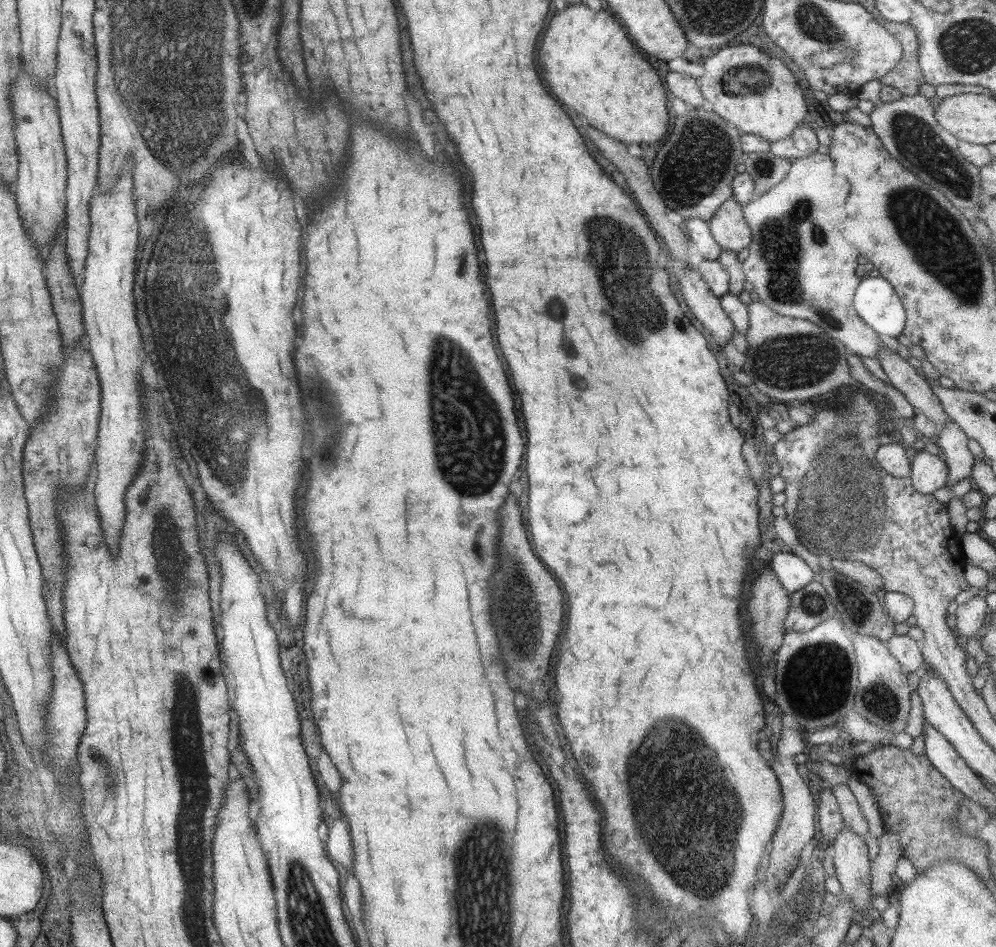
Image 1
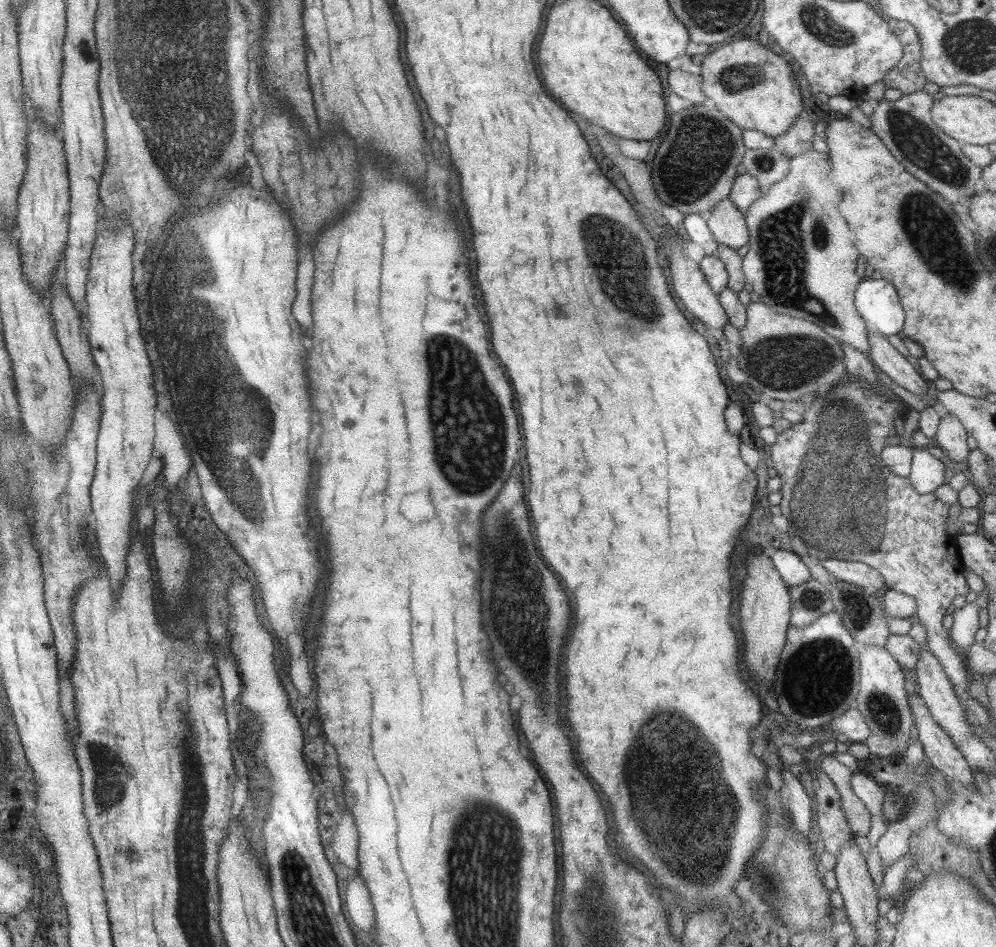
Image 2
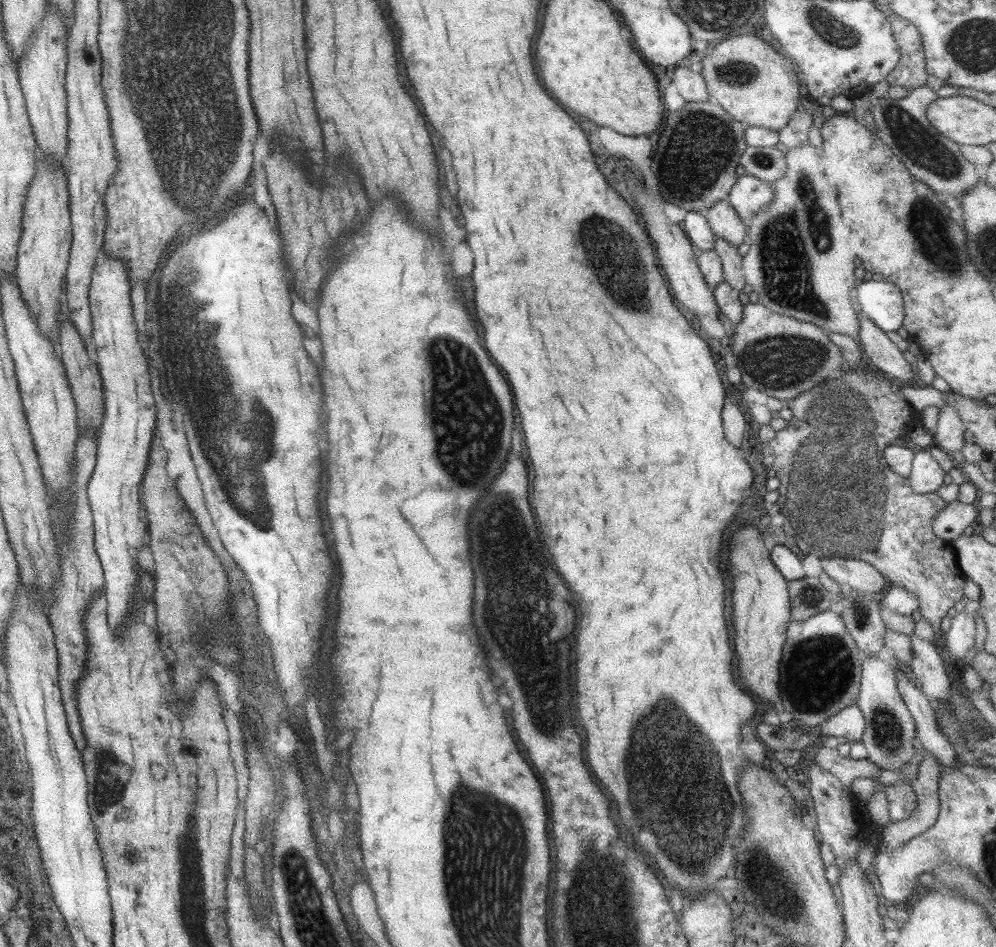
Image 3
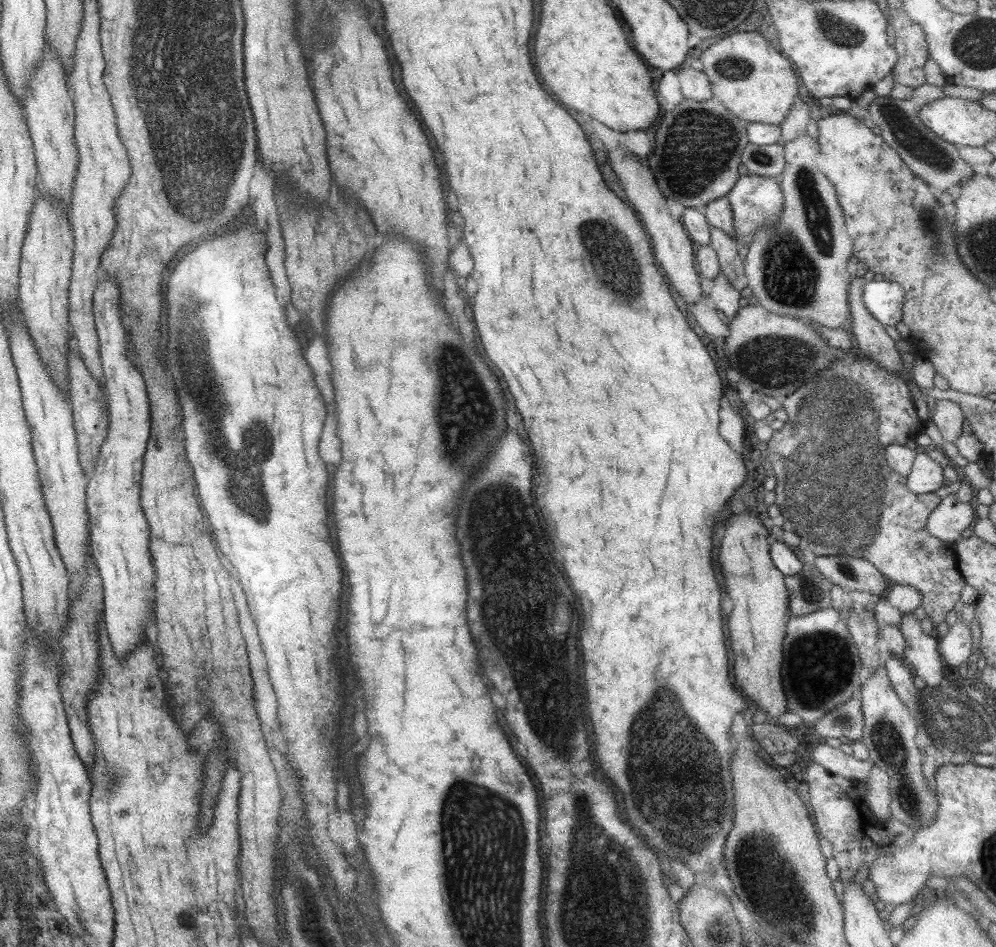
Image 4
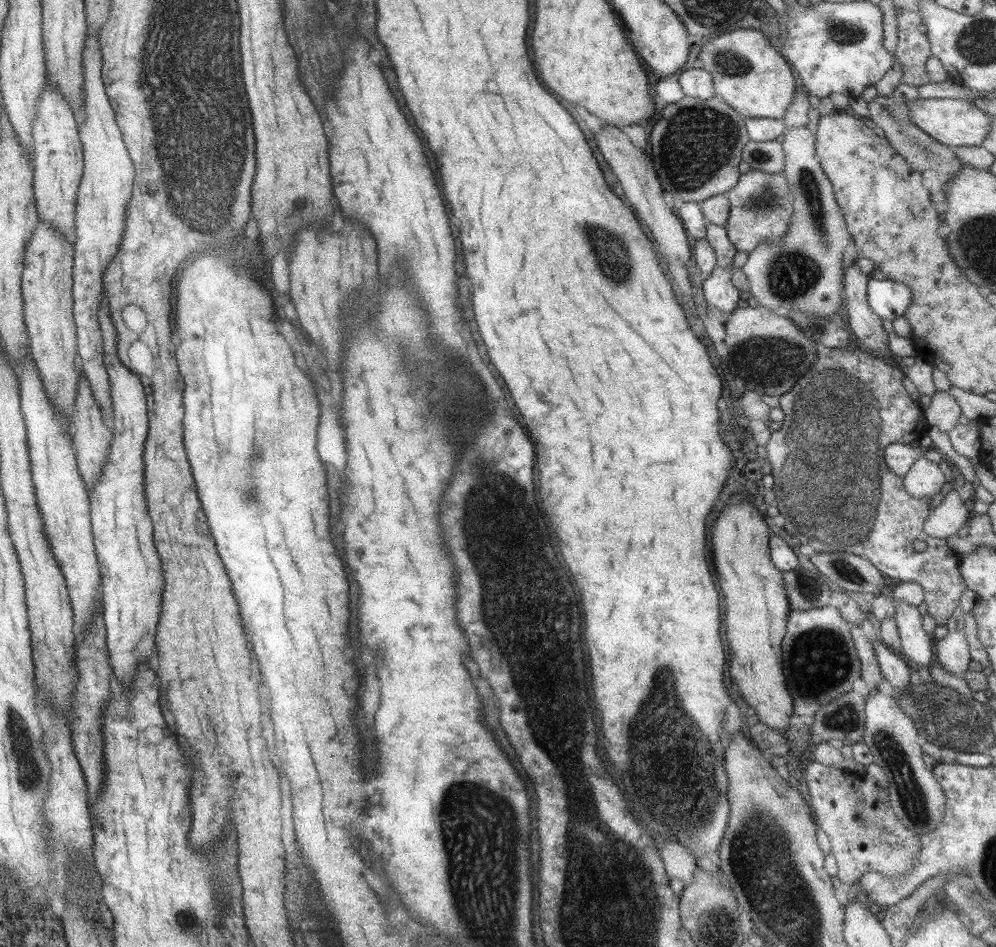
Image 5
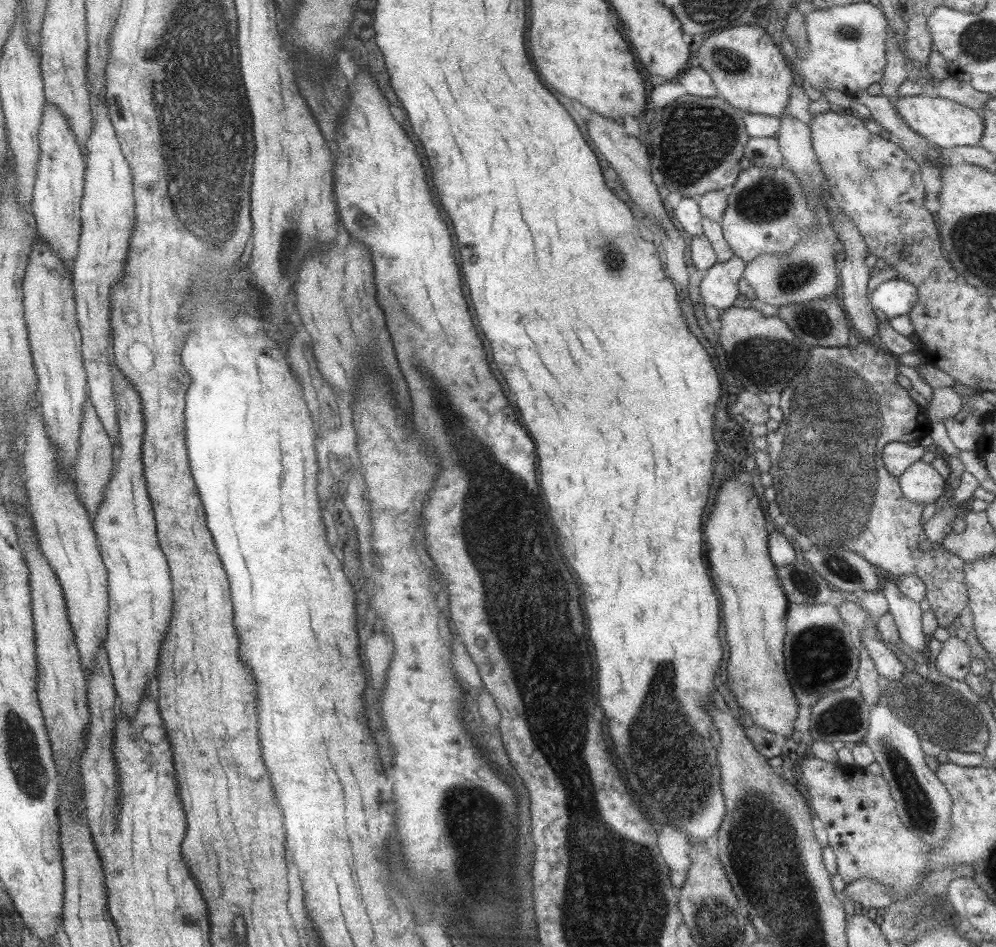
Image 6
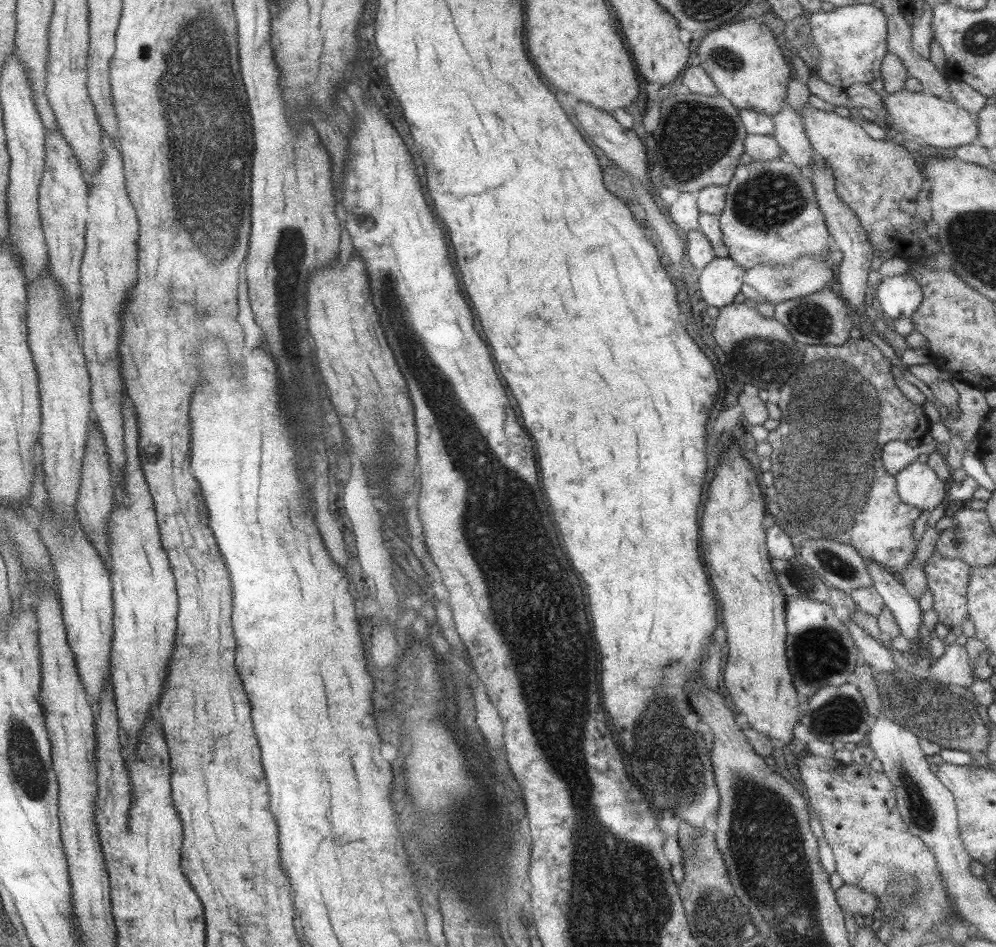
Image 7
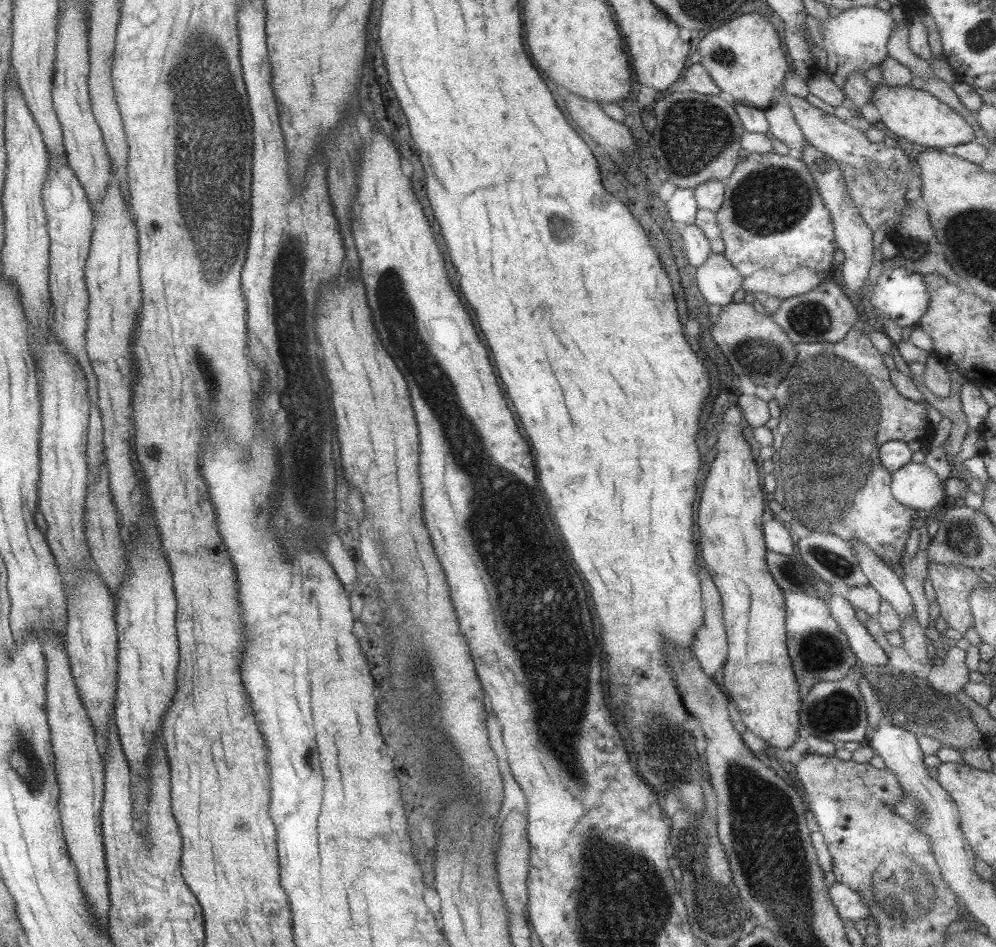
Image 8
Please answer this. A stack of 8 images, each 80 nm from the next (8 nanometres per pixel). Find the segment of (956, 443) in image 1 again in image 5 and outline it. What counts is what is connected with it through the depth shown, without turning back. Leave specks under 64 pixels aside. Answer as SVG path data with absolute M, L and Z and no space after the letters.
M935 391L931 404L922 412L926 422L935 426L940 432L947 434L959 422L961 410L953 396L947 391Z

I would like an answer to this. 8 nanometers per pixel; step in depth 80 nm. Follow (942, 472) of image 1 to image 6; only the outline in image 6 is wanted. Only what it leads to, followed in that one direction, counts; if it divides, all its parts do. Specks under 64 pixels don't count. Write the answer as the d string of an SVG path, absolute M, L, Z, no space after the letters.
M921 460L911 464L898 480L903 498L909 502L931 504L941 496L942 492L948 491L948 482L937 474L931 464Z

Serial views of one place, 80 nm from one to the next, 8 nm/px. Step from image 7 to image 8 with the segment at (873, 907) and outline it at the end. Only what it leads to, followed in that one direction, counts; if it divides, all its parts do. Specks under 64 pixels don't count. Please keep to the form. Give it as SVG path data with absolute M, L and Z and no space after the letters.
M831 884L828 886L827 892L833 907L843 922L854 923L858 919L865 919L869 916L868 909L861 903L860 896L846 885Z

